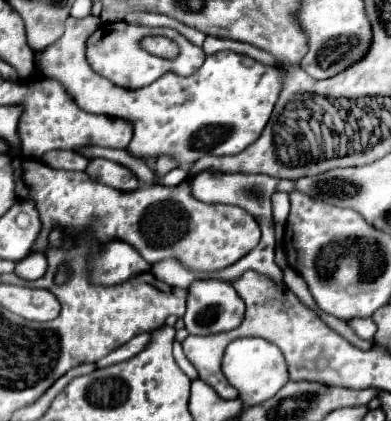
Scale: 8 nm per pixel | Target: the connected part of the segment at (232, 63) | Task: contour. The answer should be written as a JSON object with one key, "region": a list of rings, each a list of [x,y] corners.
{"region":[[[99,16],[68,17],[64,23],[64,35],[36,55],[36,69],[44,73],[44,77],[58,79],[80,109],[132,121],[134,137],[126,149],[132,157],[154,163],[158,157],[170,155],[174,161],[190,165],[196,163],[196,159],[202,159],[206,149],[208,155],[232,155],[244,151],[260,137],[282,87],[282,75],[278,75],[278,69],[262,65],[246,55],[220,51],[208,55],[200,71],[190,77],[174,75],[170,71],[152,85],[130,91],[100,77],[86,63],[86,39],[100,25]]]}

